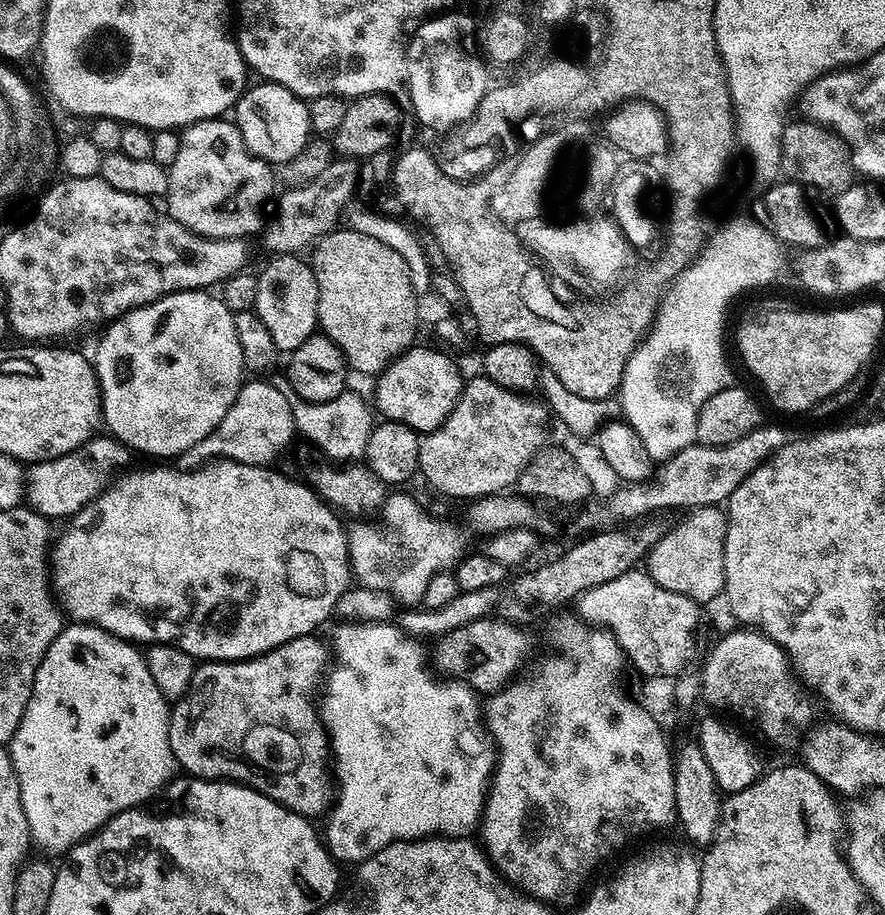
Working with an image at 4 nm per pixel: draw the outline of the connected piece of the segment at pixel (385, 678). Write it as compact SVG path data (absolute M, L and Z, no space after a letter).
M344 622L339 625L341 628L337 630L332 636L332 648L336 651L336 665L331 668L327 673L326 679L323 681L322 689L324 688L324 697L319 697L318 700L318 715L320 717L320 723L324 725L324 731L327 735L328 742L330 745L330 756L331 759L336 759L336 780L334 776L334 784L340 787L340 793L335 793L334 803L331 805L330 811L327 813L328 816L328 836L326 832L326 847L332 854L332 859L337 862L343 862L345 860L348 864L353 864L353 866L359 866L364 863L364 861L369 860L374 854L378 854L378 850L382 850L386 846L390 846L395 842L395 840L423 840L430 836L443 836L445 838L464 838L472 831L479 829L482 824L482 817L485 811L486 801L490 793L490 781L494 776L494 769L498 763L498 749L496 746L496 741L492 737L492 733L489 731L489 726L486 723L485 713L482 711L482 700L479 695L463 679L460 678L442 678L446 680L439 680L434 673L428 669L428 660L430 664L430 656L424 653L424 648L419 639L415 636L409 635L404 632L403 629L392 622L385 622L382 624L374 624L371 622Z

